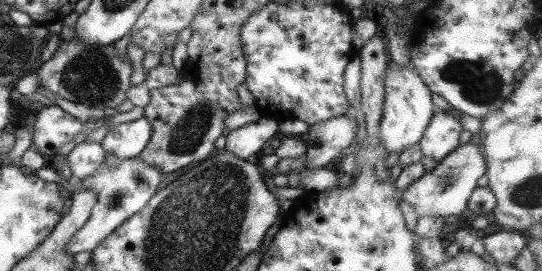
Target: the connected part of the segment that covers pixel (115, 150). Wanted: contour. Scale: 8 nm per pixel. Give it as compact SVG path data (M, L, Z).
M144 117L120 123L113 127L100 142L104 153L112 154L116 160L137 157L150 140L152 127Z

